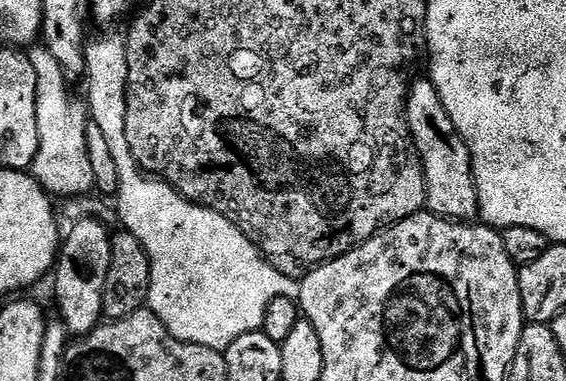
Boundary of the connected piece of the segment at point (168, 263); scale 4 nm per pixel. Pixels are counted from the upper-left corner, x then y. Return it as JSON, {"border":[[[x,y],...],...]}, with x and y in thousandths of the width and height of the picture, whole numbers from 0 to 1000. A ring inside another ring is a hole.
{"border":[[[216,94],[164,108],[150,123],[155,304],[180,341],[207,425],[216,598],[242,617],[263,669],[267,751],[260,801],[313,890],[399,921],[412,890],[463,866],[468,816],[482,785],[527,782],[528,738],[496,722],[398,564],[332,528],[304,486],[254,454],[240,433],[221,357],[223,110]]]}

